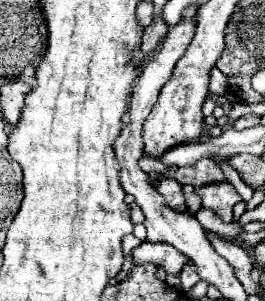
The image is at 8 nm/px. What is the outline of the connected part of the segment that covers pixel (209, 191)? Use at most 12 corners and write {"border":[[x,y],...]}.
{"border":[[226,183],[196,189],[202,207],[232,223],[232,207],[242,201]]}

